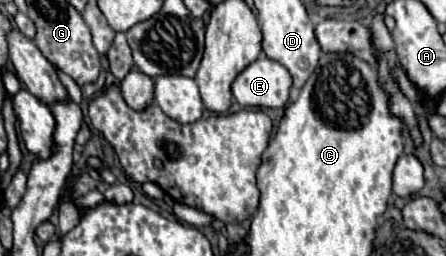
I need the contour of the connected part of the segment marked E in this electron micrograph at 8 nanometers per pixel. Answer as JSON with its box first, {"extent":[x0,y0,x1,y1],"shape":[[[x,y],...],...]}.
{"extent":[232,57,292,107],"shape":[[[258,57],[232,83],[232,95],[242,107],[284,107],[290,99],[292,75],[284,65]]]}

